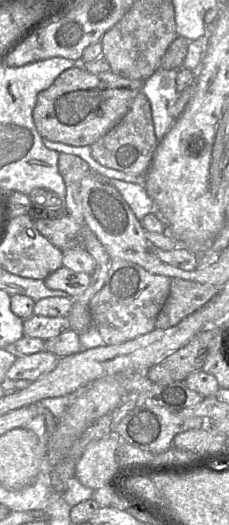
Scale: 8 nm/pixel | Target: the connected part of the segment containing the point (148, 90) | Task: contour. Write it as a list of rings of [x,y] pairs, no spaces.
[[[159,68],[150,78],[144,81],[141,92],[151,104],[152,120],[158,143],[173,126],[175,119],[170,115],[172,107],[180,93],[176,89],[178,70]]]

